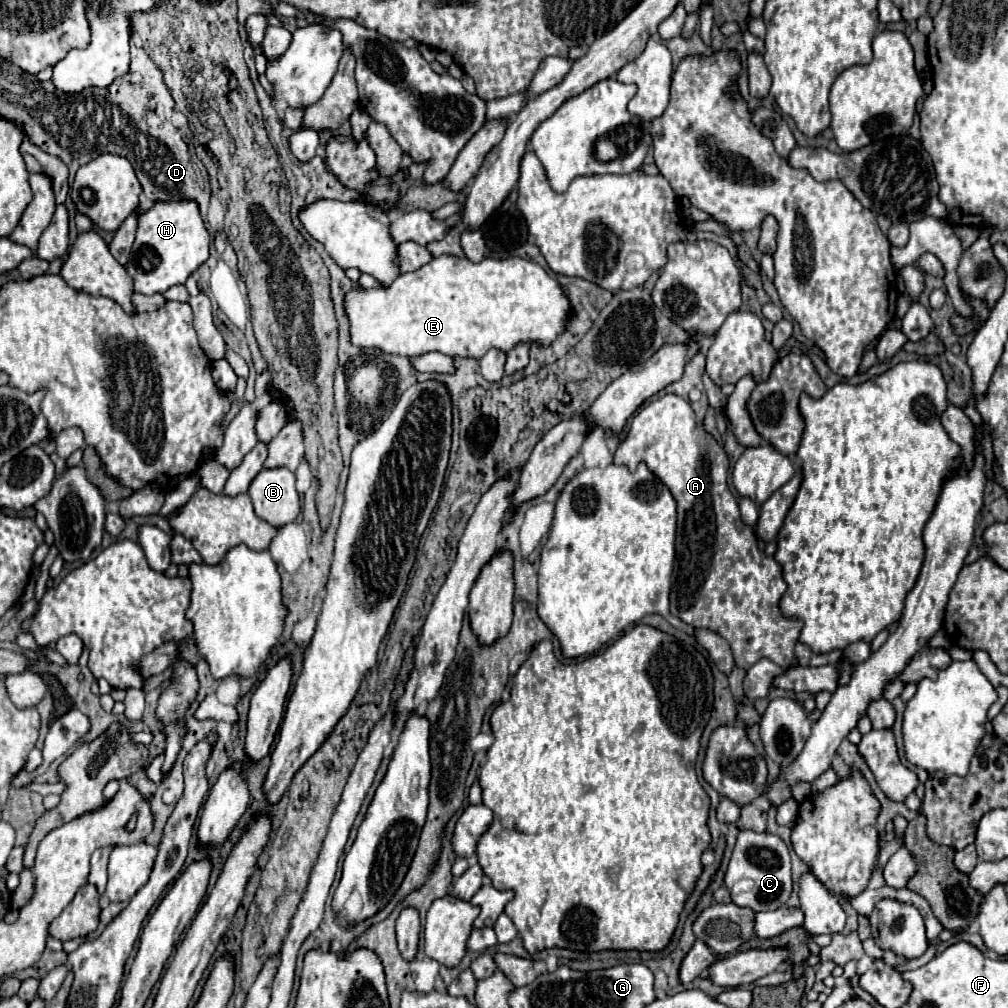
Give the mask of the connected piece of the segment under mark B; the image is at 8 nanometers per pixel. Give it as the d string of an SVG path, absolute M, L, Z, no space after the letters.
M284 467L262 469L248 489L256 515L274 527L292 523L300 513L300 497L294 483L294 473Z

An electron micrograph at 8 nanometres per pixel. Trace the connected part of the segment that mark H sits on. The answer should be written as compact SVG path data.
M194 201L156 203L150 211L138 213L138 233L130 251L126 271L134 279L134 289L142 295L164 293L174 285L184 285L210 251L210 235Z

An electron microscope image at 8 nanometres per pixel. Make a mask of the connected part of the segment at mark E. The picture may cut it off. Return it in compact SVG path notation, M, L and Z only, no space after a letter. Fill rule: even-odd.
M440 255L418 271L400 275L388 289L358 289L346 295L352 343L356 347L378 347L386 353L410 359L430 351L438 351L448 357L482 359L490 349L508 353L518 343L538 343L548 347L566 331L570 311L570 299L562 291L562 285L538 263L520 257L482 259L480 263L472 263L466 257Z

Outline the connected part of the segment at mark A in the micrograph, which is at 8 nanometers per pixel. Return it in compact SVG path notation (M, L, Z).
M662 395L642 405L642 409L634 415L628 437L614 453L614 465L626 465L634 471L638 463L646 463L648 469L670 489L678 503L678 541L670 613L696 629L710 629L724 637L732 647L736 665L744 671L748 671L750 665L762 657L774 661L776 665L792 665L800 625L796 619L786 619L780 611L780 597L786 591L782 567L774 557L758 549L754 531L748 531L742 523L738 501L728 489L728 457L718 441L706 433L704 427L696 425L694 411L688 401L678 395Z

